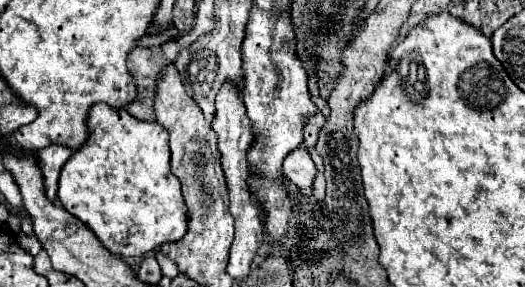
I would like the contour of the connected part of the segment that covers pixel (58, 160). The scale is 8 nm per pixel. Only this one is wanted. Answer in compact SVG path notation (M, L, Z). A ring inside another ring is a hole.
M52 144L52 146L46 146L42 150L36 150L36 152L30 152L32 156L36 156L38 164L40 164L40 170L42 170L42 176L44 176L44 188L46 188L46 196L58 204L58 194L56 194L56 188L58 188L58 176L60 176L60 168L64 166L64 162L70 158L72 150L70 148L64 148L64 146L58 146L58 144Z

